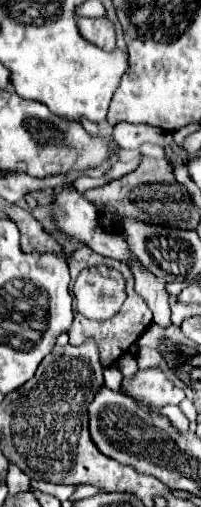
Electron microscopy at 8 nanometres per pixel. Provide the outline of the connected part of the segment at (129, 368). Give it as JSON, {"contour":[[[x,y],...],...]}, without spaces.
{"contour":[[[130,353],[124,354],[119,360],[118,370],[123,376],[130,376],[138,370],[136,359]]]}

